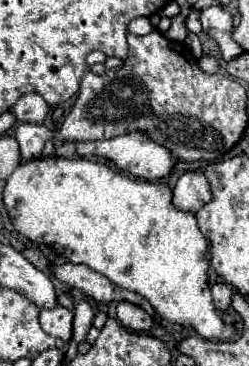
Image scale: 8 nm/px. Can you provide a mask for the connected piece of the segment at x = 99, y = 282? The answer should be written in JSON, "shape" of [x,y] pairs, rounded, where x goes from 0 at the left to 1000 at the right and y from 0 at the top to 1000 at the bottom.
{"shape":[[[225,719],[209,724],[217,757],[257,768],[281,784],[321,790],[329,801],[345,801],[353,811],[402,822],[402,828],[450,828],[450,822],[514,822],[538,828],[554,839],[570,839],[586,855],[602,855],[610,866],[627,866],[618,839],[562,811],[554,801],[530,801],[514,790],[490,790],[474,779],[458,779],[450,768],[434,768],[418,751],[369,740],[345,724],[297,724],[297,719]]]}

